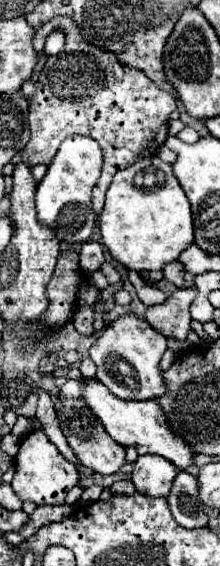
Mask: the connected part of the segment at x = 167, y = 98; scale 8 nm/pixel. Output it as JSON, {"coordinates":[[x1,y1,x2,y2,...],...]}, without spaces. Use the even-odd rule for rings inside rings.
{"coordinates":[[58,16,48,20,36,34,34,34,34,48,42,50,42,44,46,40,46,36,54,30,54,28,62,28,66,32,66,46,58,56,48,56,40,78,36,82,36,92,30,98,30,142,22,152,22,162,28,166,36,166,36,164,50,164,54,154,58,152,58,146,62,144,64,138,70,136,70,132,82,134,82,136,90,136,94,138,104,154,104,166,102,166,102,176,98,180,98,184,92,190,92,208,96,212,96,216,102,212,104,206,104,194,112,182,112,176,118,170,124,170,126,166,132,166,134,162,140,160,140,154,154,154,156,152,156,144,158,148,164,144,164,140,168,138,168,116,172,110,176,110,176,98,170,92,164,92,162,88,158,88,142,70,130,68,126,64,122,64,110,50,92,46,88,42,84,42,84,38,80,36,80,28,78,24,70,18,70,16]]}

